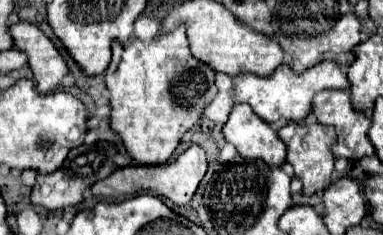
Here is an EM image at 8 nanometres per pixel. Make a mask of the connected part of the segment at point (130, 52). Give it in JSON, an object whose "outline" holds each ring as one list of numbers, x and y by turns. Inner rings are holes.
{"outline":[[184,25,150,43,138,39,112,43,112,61,104,81,110,91,112,131,118,133,134,161,148,165,162,165,172,157,182,135,218,93,214,71,190,53]]}

